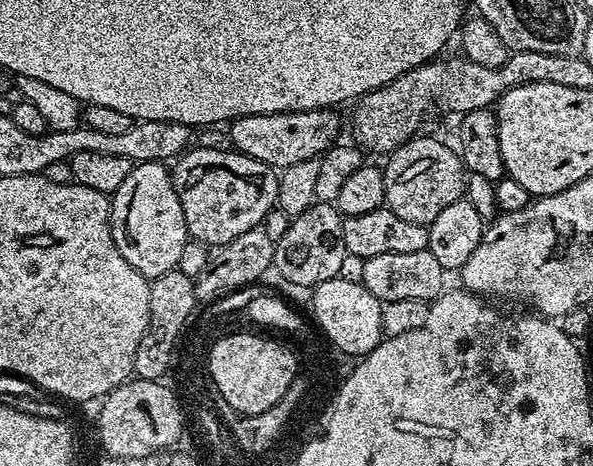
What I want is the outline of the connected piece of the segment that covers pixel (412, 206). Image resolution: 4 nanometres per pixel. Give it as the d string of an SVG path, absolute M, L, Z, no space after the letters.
M419 135L405 141L399 149L389 154L384 164L385 208L400 215L400 219L408 219L408 223L428 227L432 219L444 211L444 207L463 200L467 172L459 154L451 149L434 137Z

